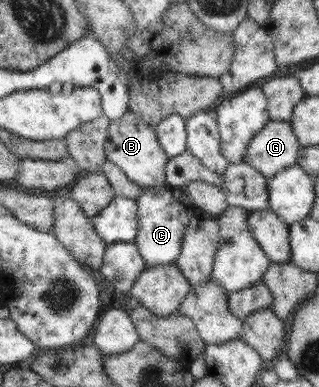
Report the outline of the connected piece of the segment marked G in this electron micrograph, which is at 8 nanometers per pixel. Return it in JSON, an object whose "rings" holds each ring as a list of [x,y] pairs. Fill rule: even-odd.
{"rings":[[[270,119],[250,141],[241,161],[257,169],[269,180],[281,169],[297,165],[300,149],[289,122]]]}

